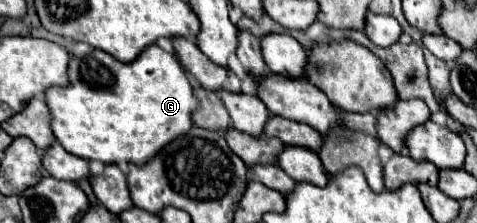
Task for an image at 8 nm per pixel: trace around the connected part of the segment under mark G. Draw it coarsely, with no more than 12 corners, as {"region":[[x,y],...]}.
{"region":[[152,44],[72,58],[46,90],[56,140],[146,164],[190,132],[194,88]]}

